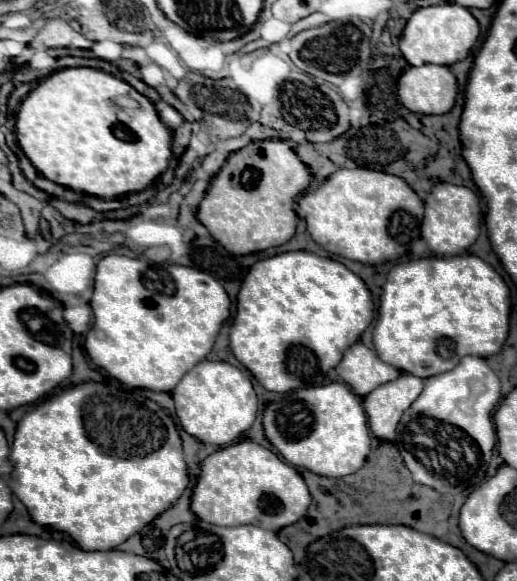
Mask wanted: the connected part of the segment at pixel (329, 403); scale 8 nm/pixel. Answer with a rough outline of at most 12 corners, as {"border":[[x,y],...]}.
{"border":[[342,383],[298,389],[264,411],[294,467],[356,473],[370,451],[360,399]]}

